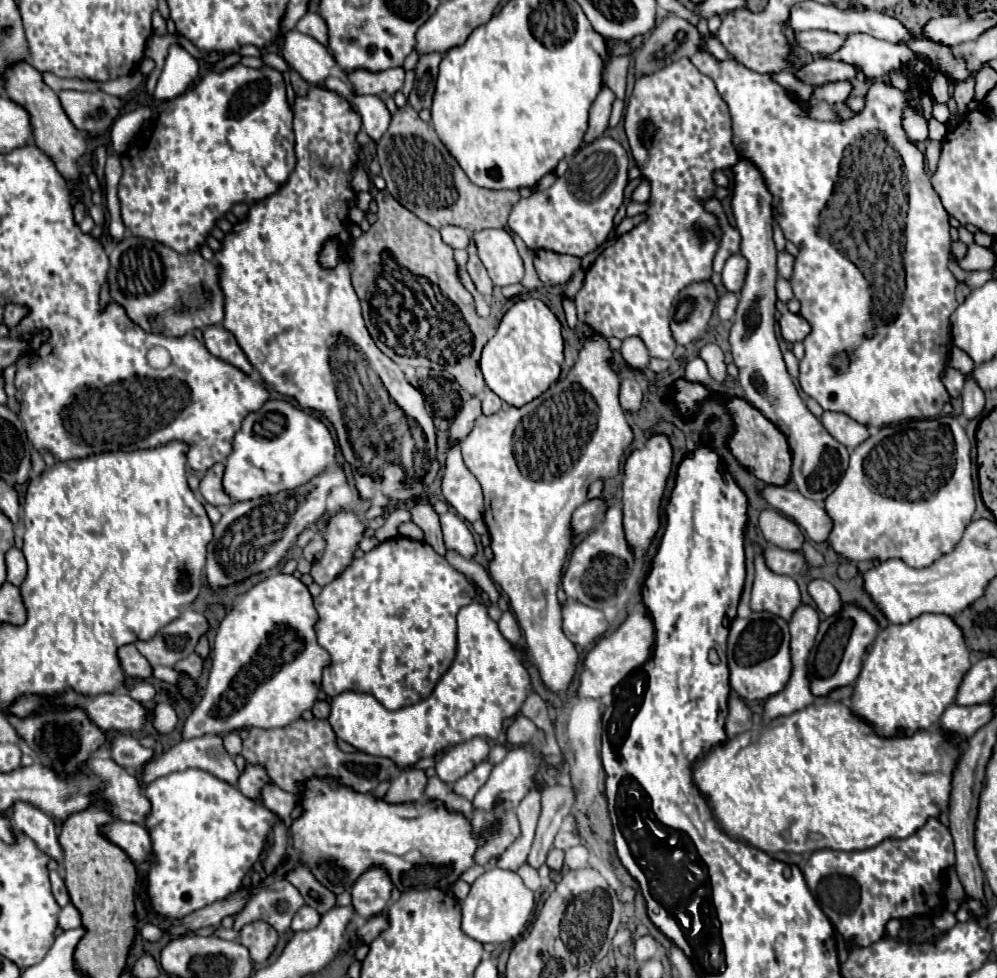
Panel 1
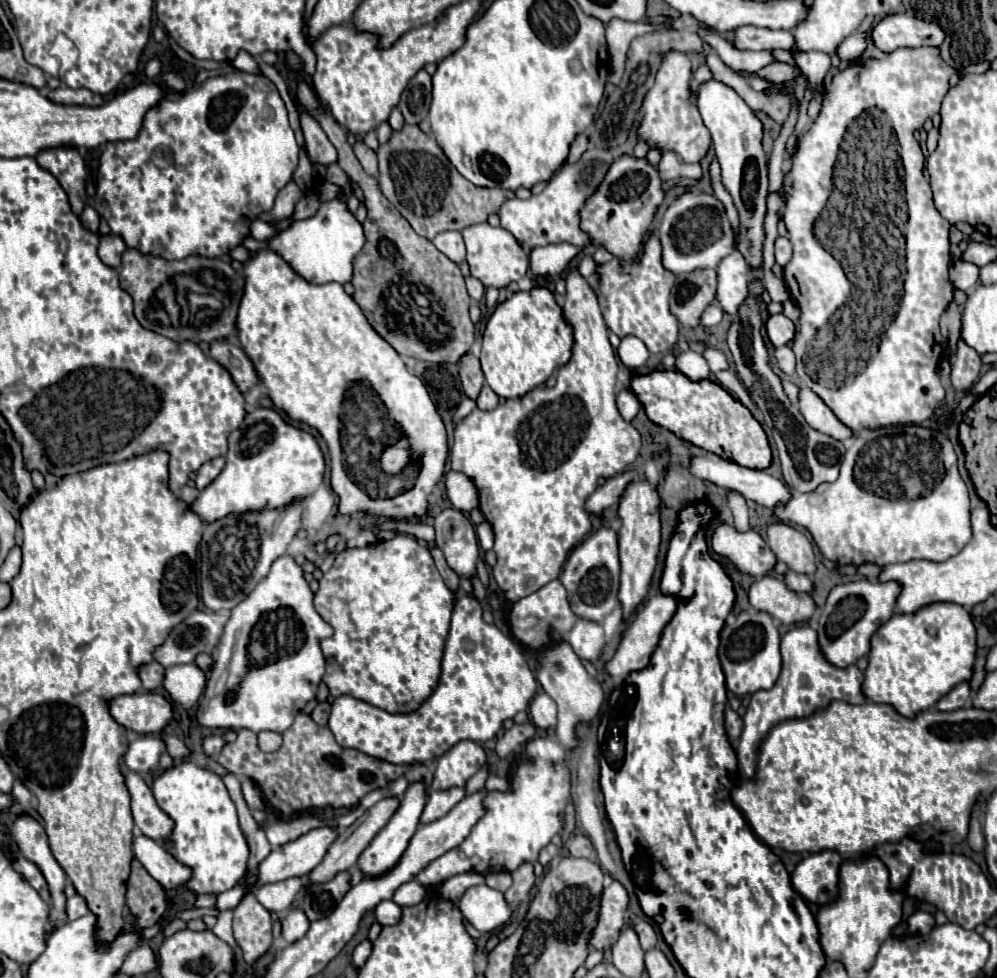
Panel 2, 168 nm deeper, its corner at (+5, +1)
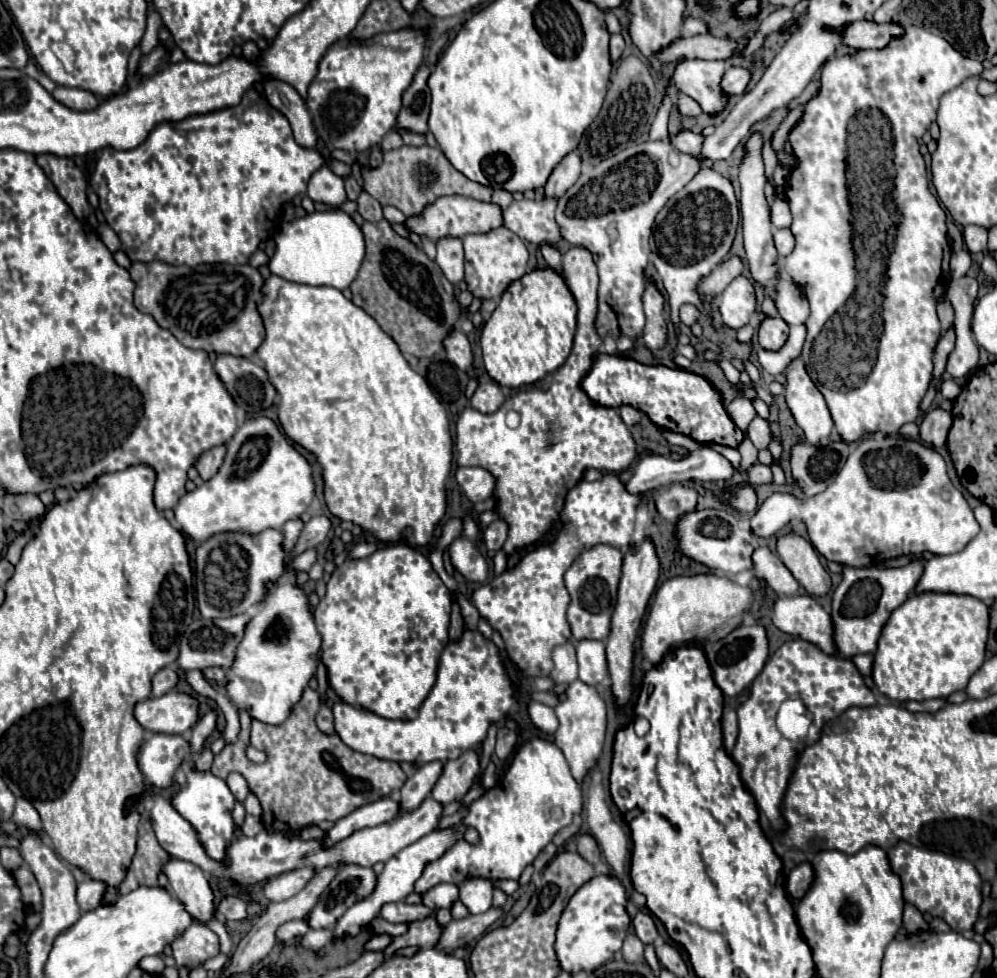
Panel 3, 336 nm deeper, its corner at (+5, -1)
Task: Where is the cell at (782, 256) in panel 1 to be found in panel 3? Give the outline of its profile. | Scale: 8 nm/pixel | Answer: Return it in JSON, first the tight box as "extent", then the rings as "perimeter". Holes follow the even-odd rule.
{"extent":[775,228,795,256],"perimeter":[[[783,228],[783,230],[777,230],[775,232],[775,246],[777,246],[777,250],[779,250],[781,256],[787,256],[793,250],[795,238],[791,236],[791,230],[789,228]]]}

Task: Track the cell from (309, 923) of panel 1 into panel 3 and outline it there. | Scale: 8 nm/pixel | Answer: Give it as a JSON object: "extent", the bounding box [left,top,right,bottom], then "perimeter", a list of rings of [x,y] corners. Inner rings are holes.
{"extent":[277,920,309,942],"perimeter":[[[291,920],[291,922],[285,922],[285,924],[281,924],[277,928],[277,938],[283,940],[283,942],[291,942],[291,940],[295,940],[299,936],[305,936],[307,930],[309,930],[307,922],[303,922],[303,920]]]}

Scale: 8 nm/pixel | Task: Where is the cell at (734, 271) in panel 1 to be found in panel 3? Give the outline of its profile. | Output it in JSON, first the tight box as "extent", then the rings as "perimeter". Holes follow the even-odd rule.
{"extent":[719,276,757,330],"perimeter":[[[737,276],[721,294],[719,310],[723,316],[723,324],[727,328],[737,330],[737,328],[749,324],[755,308],[757,308],[755,288],[753,288],[751,280],[745,276]]]}

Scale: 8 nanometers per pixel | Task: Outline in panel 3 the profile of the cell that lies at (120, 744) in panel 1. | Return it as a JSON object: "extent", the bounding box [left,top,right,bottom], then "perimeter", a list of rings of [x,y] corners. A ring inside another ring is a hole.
{"extent":[139,734,189,788],"perimeter":[[[151,734],[139,752],[139,766],[149,784],[169,788],[177,768],[189,754],[189,742],[177,734]]]}

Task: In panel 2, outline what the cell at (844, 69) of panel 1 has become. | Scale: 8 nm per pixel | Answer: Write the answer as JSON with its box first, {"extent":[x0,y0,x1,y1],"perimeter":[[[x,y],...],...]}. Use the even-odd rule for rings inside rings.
{"extent":[755,62,801,82],"perimeter":[[[775,62],[775,64],[769,64],[765,68],[761,68],[759,72],[755,72],[757,76],[765,78],[765,80],[771,80],[771,82],[797,82],[797,78],[801,76],[799,70],[791,64],[783,64],[783,62]]]}

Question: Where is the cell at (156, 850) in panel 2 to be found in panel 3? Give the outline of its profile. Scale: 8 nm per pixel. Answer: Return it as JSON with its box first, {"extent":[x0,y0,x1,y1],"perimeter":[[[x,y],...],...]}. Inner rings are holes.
{"extent":[163,860,215,922],"perimeter":[[[169,860],[163,866],[169,878],[171,892],[185,904],[185,910],[199,922],[209,922],[215,918],[213,890],[209,886],[203,870],[185,860]]]}

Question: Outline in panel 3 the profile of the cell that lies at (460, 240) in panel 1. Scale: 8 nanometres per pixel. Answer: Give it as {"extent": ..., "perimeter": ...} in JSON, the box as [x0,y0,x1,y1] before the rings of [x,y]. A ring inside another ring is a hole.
{"extent":[435,238,463,284],"perimeter":[[[443,238],[437,244],[437,258],[435,262],[451,280],[451,284],[457,284],[463,280],[463,244],[459,238]]]}

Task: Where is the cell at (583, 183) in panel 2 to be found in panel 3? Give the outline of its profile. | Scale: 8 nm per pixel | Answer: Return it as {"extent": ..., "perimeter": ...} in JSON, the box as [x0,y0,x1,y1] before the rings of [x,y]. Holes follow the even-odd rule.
{"extent":[503,198,561,246],"perimeter":[[[537,198],[537,200],[521,200],[511,202],[511,206],[503,212],[505,226],[513,230],[519,238],[529,240],[537,246],[555,244],[561,240],[559,226],[555,222],[555,198]]]}

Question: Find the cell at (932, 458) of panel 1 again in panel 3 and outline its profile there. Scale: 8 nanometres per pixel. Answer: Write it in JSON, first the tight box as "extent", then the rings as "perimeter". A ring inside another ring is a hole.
{"extent":[749,436,979,566],"perimeter":[[[871,436],[865,438],[847,458],[845,466],[837,474],[835,482],[825,492],[799,500],[789,494],[771,494],[761,508],[751,516],[749,526],[757,538],[769,538],[777,534],[793,518],[801,518],[807,524],[809,538],[819,554],[827,560],[845,566],[871,566],[897,556],[931,554],[955,554],[963,550],[971,538],[977,536],[979,524],[973,510],[965,502],[963,494],[953,488],[943,458],[923,442],[913,442],[903,436]]]}

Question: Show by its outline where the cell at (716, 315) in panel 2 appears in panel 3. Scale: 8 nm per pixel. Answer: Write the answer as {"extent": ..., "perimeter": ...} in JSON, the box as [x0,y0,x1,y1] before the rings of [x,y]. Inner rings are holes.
{"extent":[679,304,701,326],"perimeter":[[[683,304],[683,308],[679,310],[679,316],[681,316],[681,322],[683,322],[685,326],[691,326],[693,322],[701,320],[701,314],[699,314],[697,308],[691,306],[691,304]]]}

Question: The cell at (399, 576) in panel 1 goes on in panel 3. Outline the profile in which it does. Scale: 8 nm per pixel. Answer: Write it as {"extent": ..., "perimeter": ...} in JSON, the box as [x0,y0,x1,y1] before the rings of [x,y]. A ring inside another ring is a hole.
{"extent":[313,544,451,720],"perimeter":[[[389,544],[389,546],[383,546],[383,548],[375,550],[371,556],[367,556],[363,560],[345,560],[331,574],[331,580],[327,582],[327,594],[319,602],[319,606],[315,608],[315,614],[313,614],[315,616],[315,626],[317,626],[317,630],[323,638],[323,664],[327,666],[329,686],[343,698],[343,702],[355,704],[355,708],[367,708],[369,712],[375,712],[377,716],[391,718],[391,720],[415,718],[417,712],[419,712],[419,706],[427,698],[427,692],[435,684],[435,672],[437,672],[439,656],[441,656],[443,648],[449,644],[449,634],[447,634],[449,614],[451,614],[451,592],[447,590],[447,586],[441,582],[441,578],[433,570],[429,558],[423,556],[417,548],[411,548],[407,544]]]}

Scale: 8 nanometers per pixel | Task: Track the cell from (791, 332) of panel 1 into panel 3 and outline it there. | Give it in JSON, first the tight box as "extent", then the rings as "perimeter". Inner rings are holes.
{"extent":[759,318,789,350],"perimeter":[[[765,318],[759,326],[759,346],[765,350],[779,350],[789,336],[789,326],[779,318]]]}

